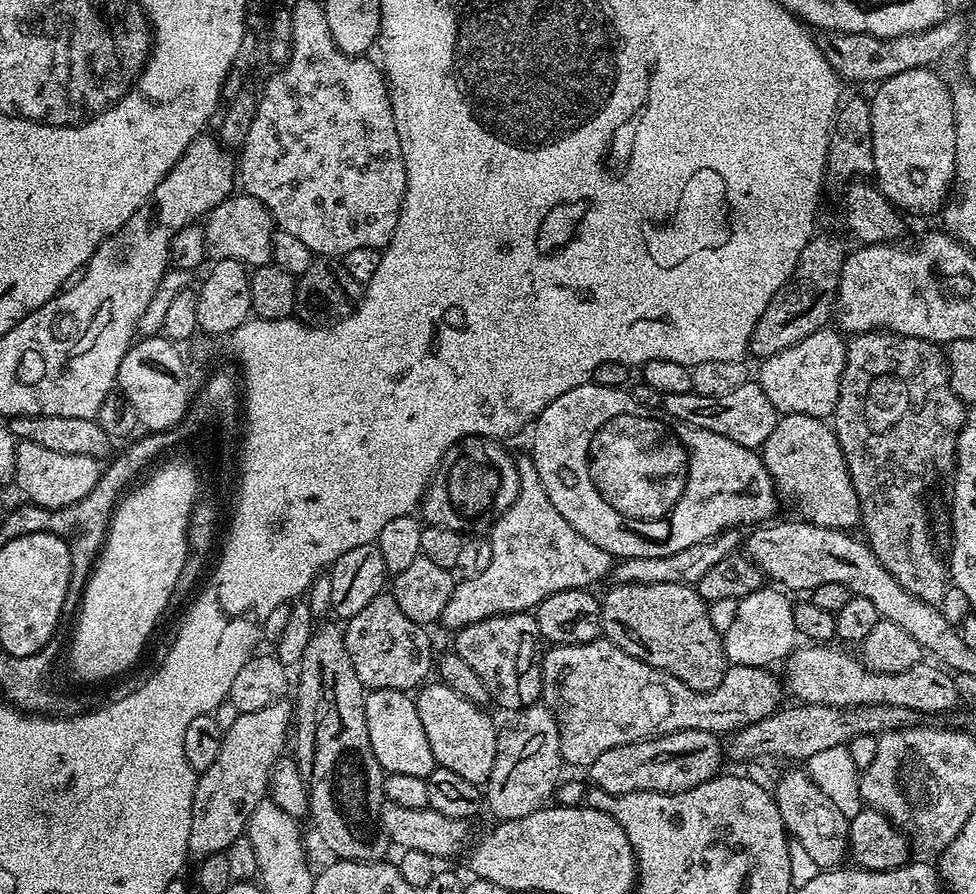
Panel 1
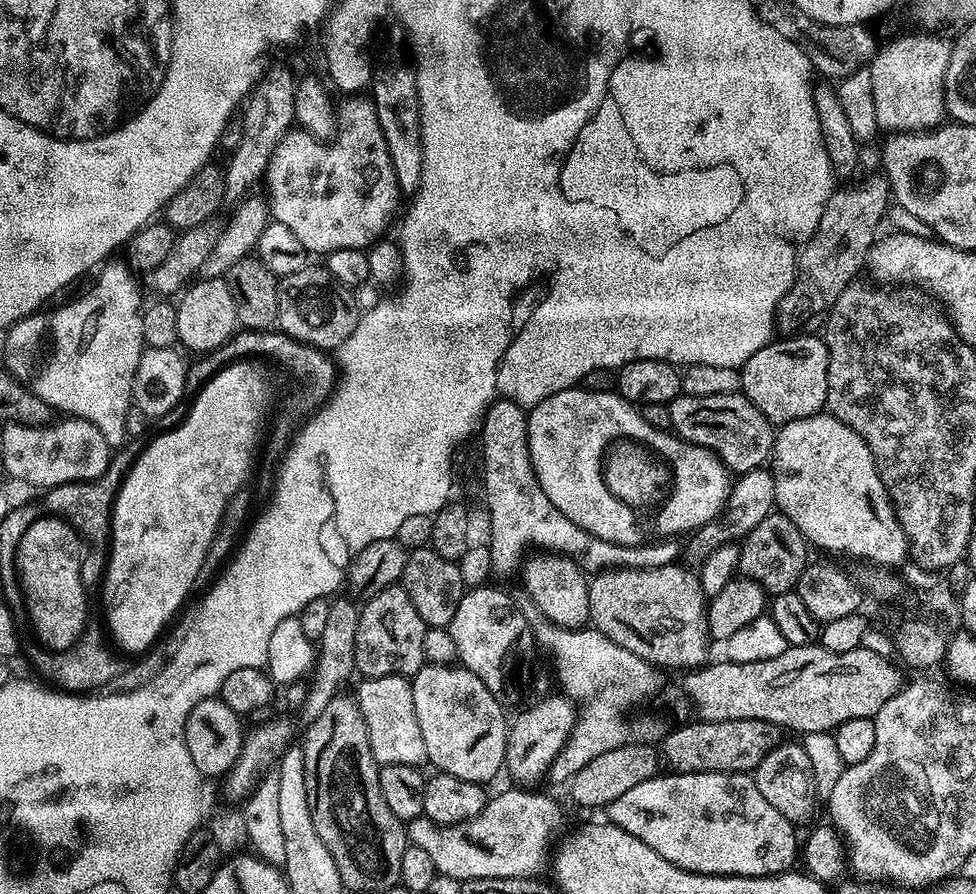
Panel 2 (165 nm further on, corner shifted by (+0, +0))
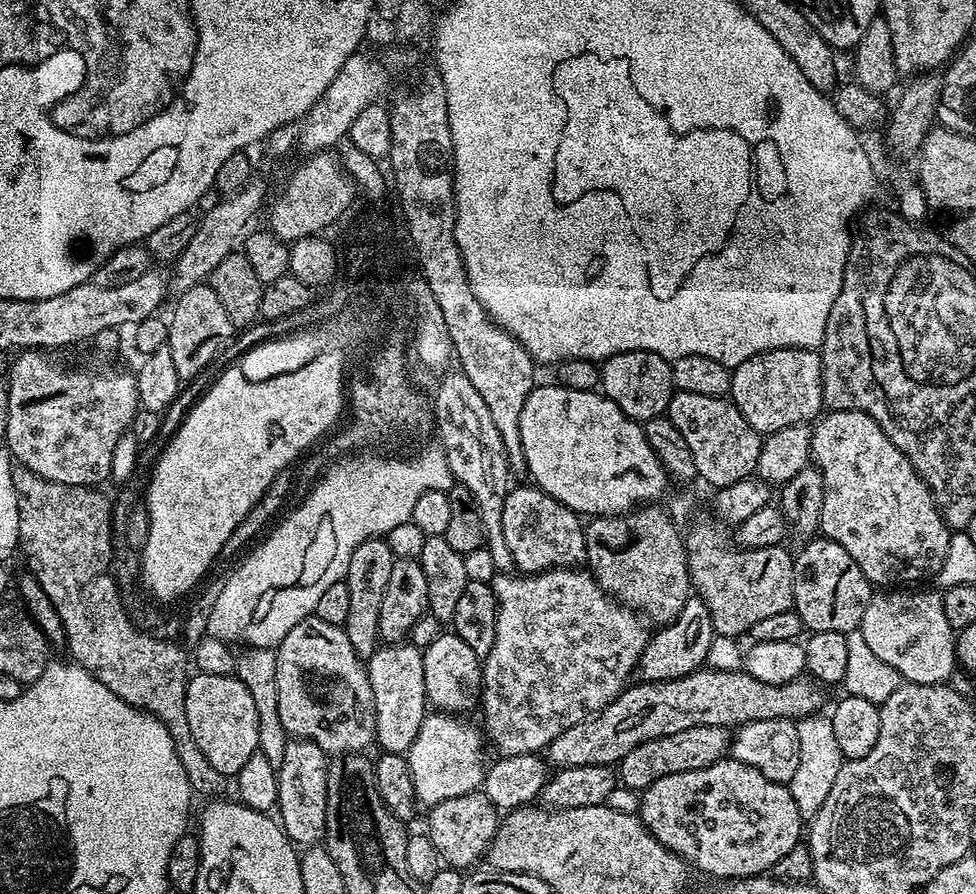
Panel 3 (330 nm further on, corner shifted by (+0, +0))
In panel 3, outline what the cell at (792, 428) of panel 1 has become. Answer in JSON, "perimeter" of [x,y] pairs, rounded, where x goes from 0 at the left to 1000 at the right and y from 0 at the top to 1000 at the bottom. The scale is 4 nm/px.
{"perimeter":[[[848,459],[831,475],[831,480],[832,506],[830,515],[842,530],[842,539],[844,540],[839,594],[847,603],[859,606],[859,611],[863,611],[863,615],[867,615],[867,620],[871,620],[871,624],[875,624],[875,629],[879,629],[883,642],[887,642],[887,647],[895,655],[926,655],[931,652],[929,649],[943,649],[946,644],[953,643],[954,645],[956,642],[959,642],[970,620],[973,593],[967,582],[964,581],[963,569],[955,560],[955,554],[951,545],[948,544],[947,537],[935,526],[935,522],[932,521],[924,506],[908,490],[904,479],[885,461],[878,461],[876,459]]]}

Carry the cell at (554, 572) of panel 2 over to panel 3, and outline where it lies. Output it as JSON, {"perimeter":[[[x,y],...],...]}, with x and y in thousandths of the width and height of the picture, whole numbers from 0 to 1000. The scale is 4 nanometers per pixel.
{"perimeter":[[[522,545],[514,567],[514,598],[528,634],[534,641],[565,635],[594,635],[600,628],[599,587],[591,574],[555,547]]]}

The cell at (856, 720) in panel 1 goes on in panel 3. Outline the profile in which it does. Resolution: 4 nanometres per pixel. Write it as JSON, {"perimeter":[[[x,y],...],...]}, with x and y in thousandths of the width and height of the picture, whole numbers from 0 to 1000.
{"perimeter":[[[707,812],[707,817],[695,817],[695,821],[682,821],[682,826],[670,826],[666,830],[658,830],[645,839],[643,846],[635,849],[633,872],[636,878],[644,877],[648,881],[659,884],[665,881],[674,870],[682,870],[686,866],[699,866],[707,861],[719,861],[728,855],[743,849],[748,841],[748,819],[740,812]]]}

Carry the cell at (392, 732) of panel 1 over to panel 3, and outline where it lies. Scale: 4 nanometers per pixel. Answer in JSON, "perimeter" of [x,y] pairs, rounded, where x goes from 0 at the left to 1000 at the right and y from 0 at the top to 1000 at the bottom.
{"perimeter":[[[417,718],[393,720],[376,735],[375,746],[385,808],[384,831],[390,832],[393,841],[417,843],[441,792],[433,762],[433,728]]]}

